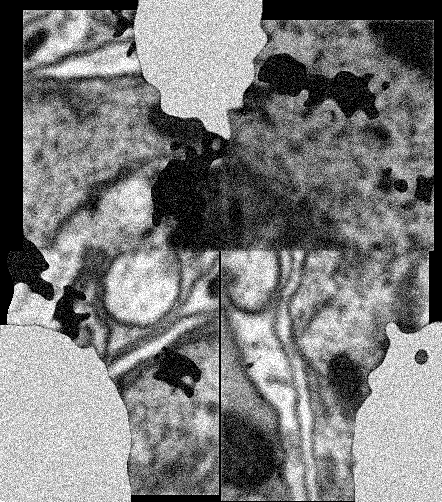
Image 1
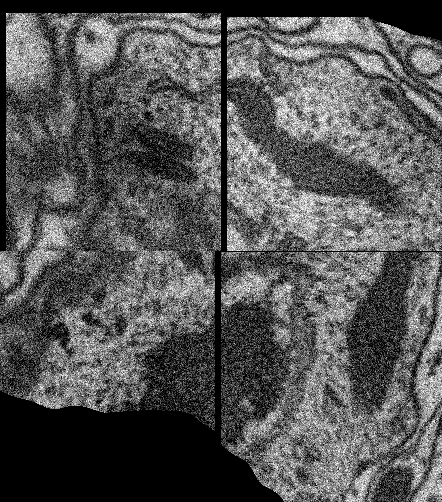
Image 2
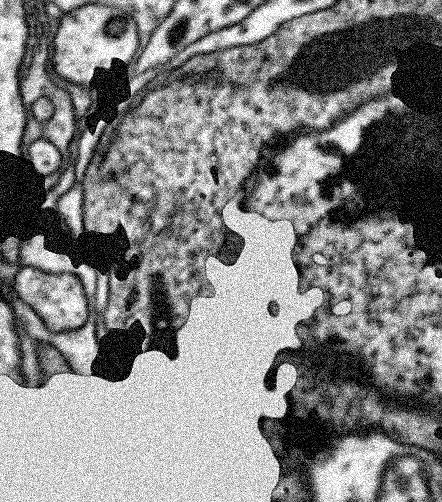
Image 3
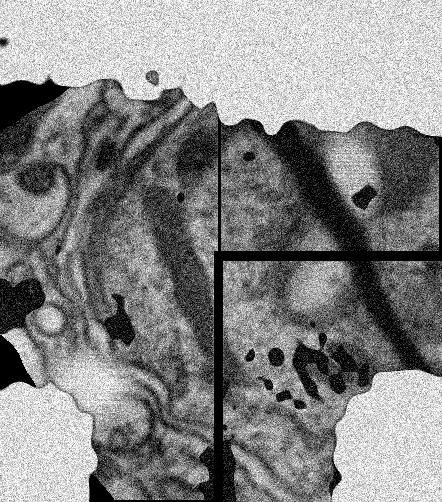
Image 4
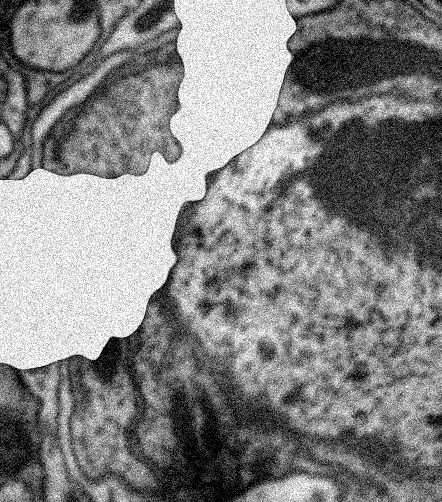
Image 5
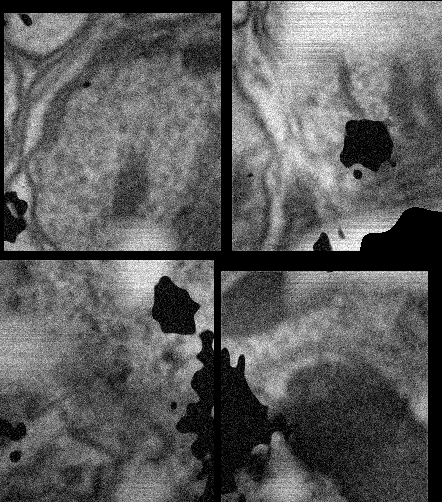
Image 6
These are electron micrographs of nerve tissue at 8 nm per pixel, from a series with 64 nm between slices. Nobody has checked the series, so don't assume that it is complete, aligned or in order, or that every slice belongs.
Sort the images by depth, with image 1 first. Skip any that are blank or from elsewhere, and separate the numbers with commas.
1, 5, 3, 6, 2, 4

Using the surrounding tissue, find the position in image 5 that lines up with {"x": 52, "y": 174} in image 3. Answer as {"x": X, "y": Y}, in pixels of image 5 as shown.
{"x": 8, "y": 160}

